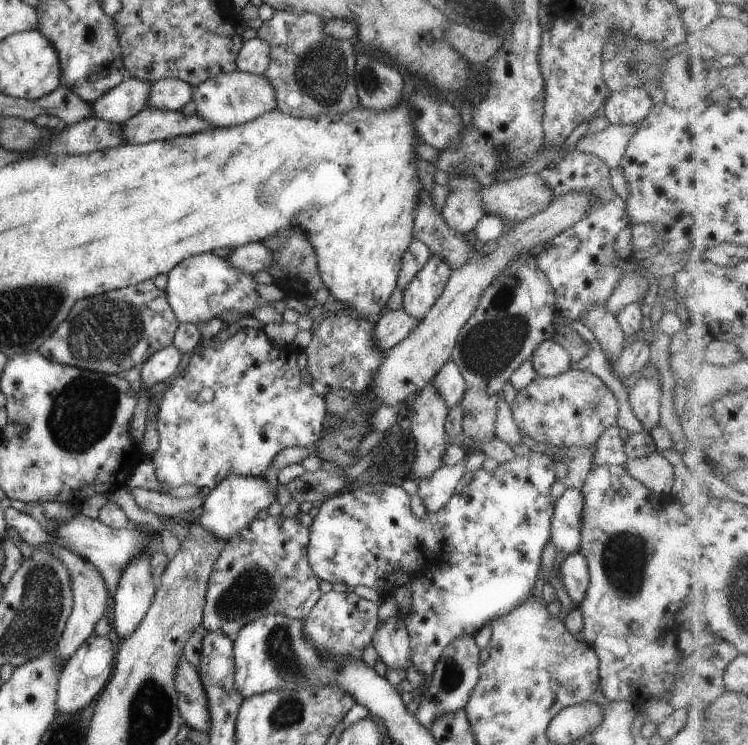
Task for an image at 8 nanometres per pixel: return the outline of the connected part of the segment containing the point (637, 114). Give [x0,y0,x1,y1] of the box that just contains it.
[604,86,652,125]

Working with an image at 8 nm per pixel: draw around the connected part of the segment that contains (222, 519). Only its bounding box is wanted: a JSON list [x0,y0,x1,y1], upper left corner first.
[200,474,278,542]

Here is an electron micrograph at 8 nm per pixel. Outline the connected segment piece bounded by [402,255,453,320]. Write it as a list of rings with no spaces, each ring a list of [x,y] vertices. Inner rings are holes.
[[[430,256],[424,268],[410,280],[403,290],[403,309],[414,320],[422,320],[444,292],[452,276],[452,268],[444,258]]]

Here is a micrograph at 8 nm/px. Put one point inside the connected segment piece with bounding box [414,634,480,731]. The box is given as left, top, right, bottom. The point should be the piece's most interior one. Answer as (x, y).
(455, 674)

